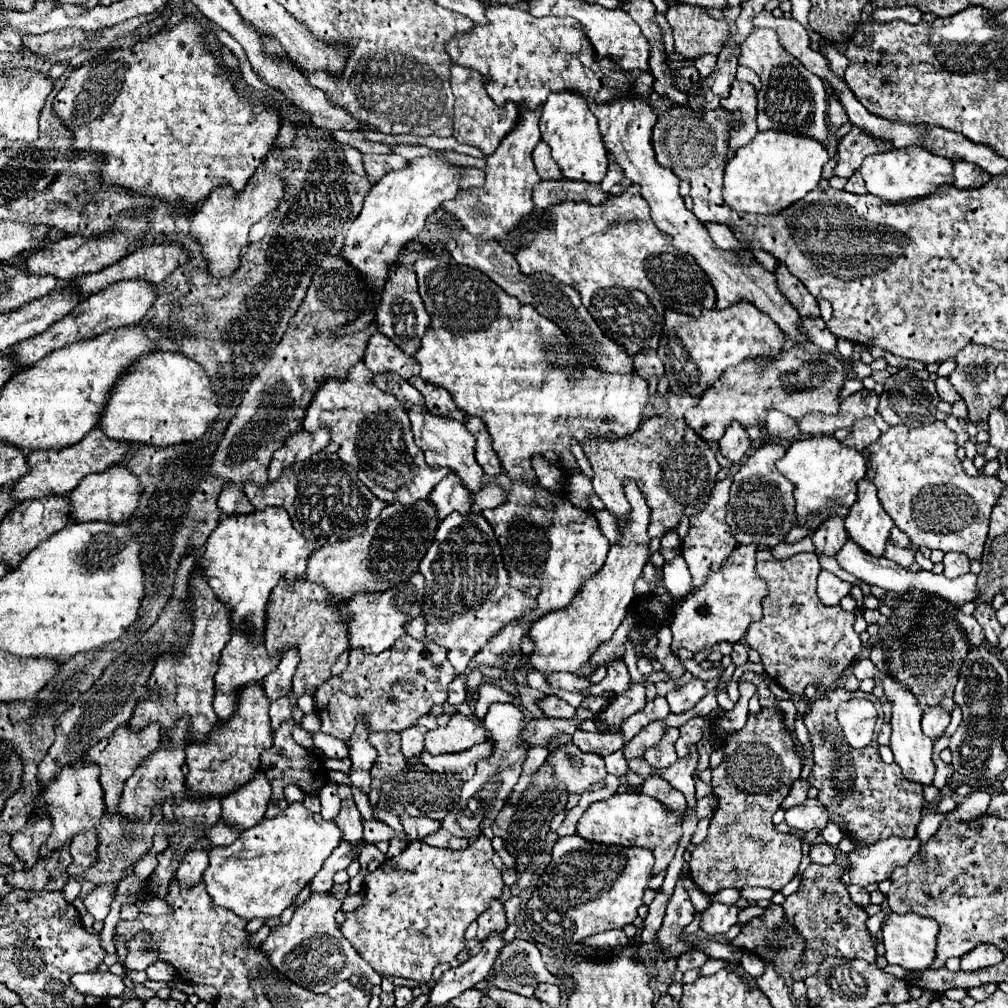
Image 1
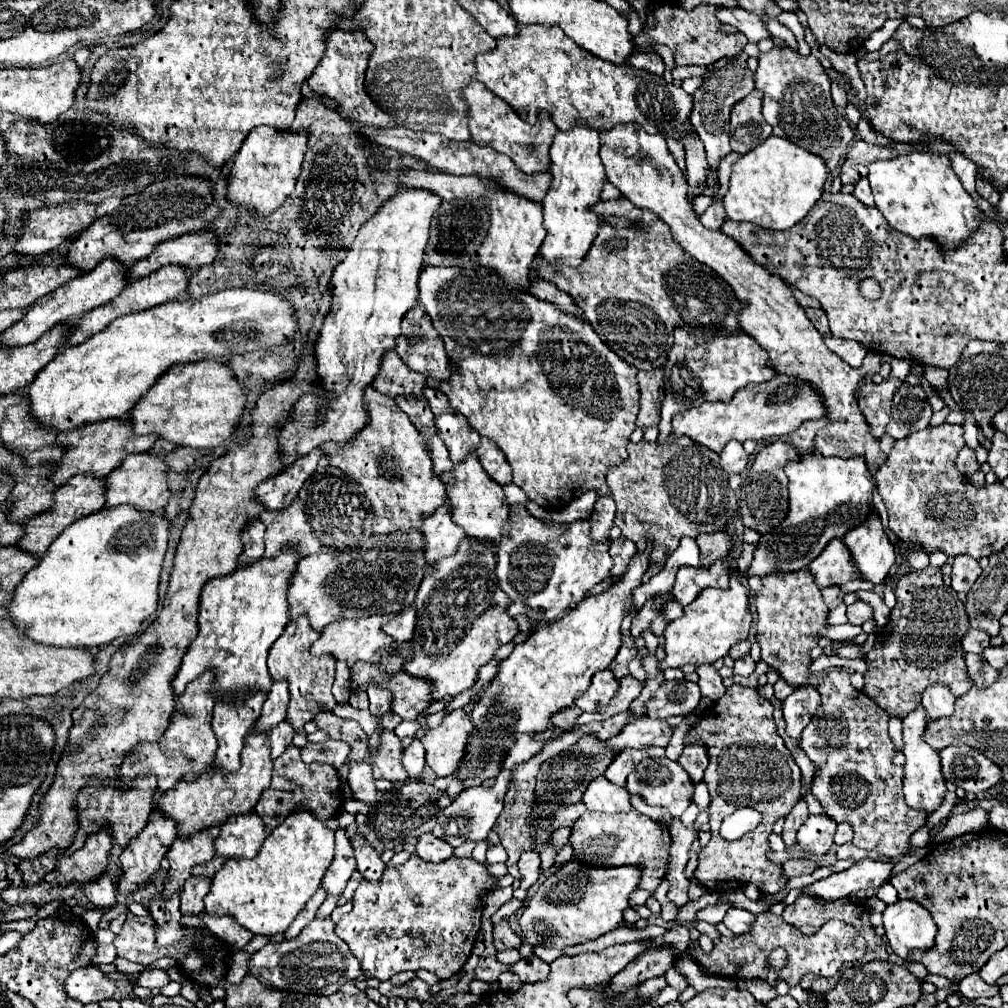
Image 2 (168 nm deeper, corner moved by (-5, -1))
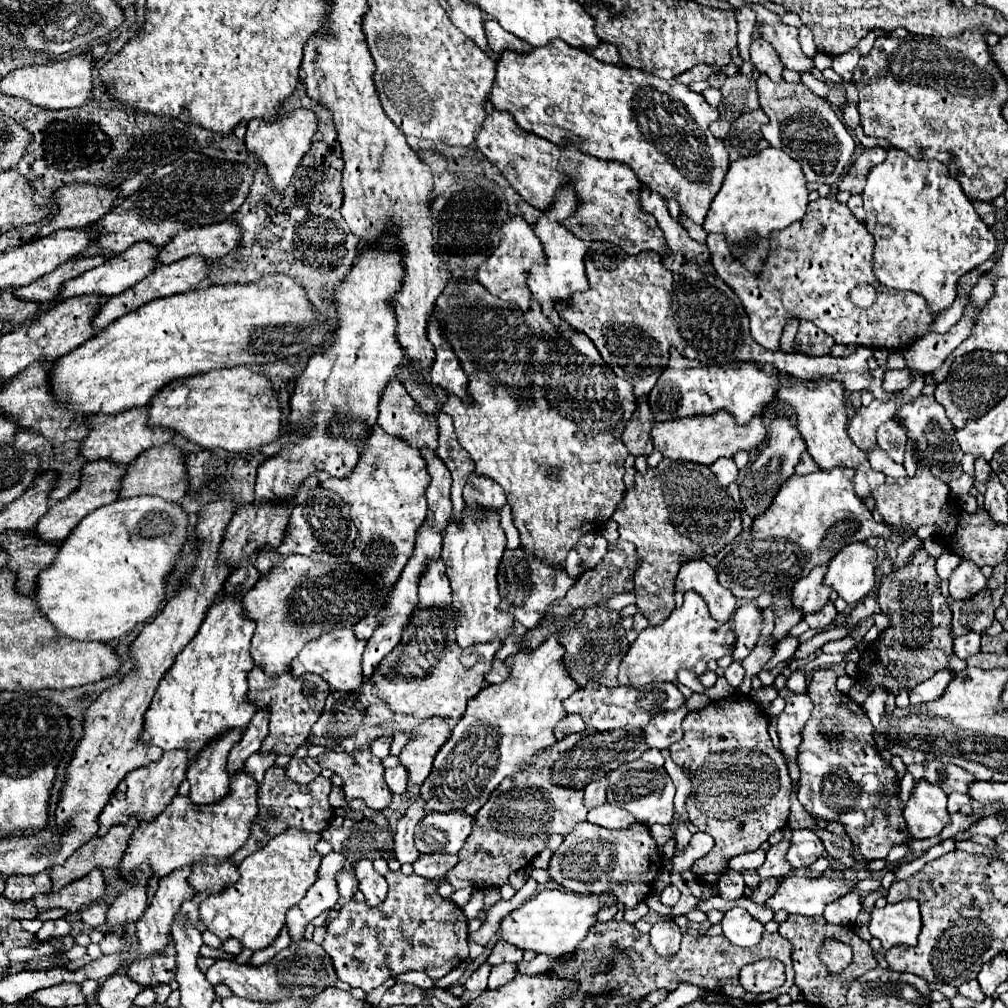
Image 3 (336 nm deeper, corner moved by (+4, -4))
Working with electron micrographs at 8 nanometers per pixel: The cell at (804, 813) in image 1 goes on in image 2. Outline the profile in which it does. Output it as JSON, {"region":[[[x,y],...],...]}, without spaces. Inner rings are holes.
{"region":[[[809,816],[801,830],[797,832],[797,842],[809,854],[815,856],[827,854],[833,846],[835,828],[837,824],[827,816]]]}

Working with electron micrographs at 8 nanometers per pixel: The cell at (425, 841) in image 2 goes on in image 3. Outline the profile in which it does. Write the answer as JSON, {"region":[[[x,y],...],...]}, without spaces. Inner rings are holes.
{"region":[[[430,853],[430,855],[420,855],[412,867],[414,867],[416,875],[436,879],[436,877],[444,877],[446,871],[450,867],[454,867],[456,863],[458,863],[456,855],[434,855],[434,853]]]}

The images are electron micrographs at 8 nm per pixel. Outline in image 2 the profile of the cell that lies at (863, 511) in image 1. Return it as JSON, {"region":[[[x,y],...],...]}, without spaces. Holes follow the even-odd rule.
{"region":[[[871,514],[871,518],[865,520],[857,530],[849,530],[843,544],[851,552],[861,580],[869,580],[875,586],[885,582],[889,568],[895,564],[895,548],[889,542],[877,514]]]}

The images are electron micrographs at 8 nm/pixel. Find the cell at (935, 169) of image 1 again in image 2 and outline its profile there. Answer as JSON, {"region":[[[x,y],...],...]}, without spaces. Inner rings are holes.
{"region":[[[907,154],[893,160],[879,160],[869,166],[869,182],[877,210],[889,226],[911,238],[931,238],[943,250],[961,246],[987,220],[971,194],[963,188],[947,156]]]}

